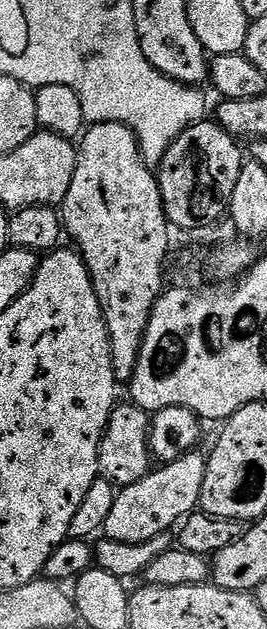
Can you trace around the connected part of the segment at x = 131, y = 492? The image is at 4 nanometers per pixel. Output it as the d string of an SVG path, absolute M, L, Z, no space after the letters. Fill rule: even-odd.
M195 450L170 464L163 464L147 472L140 482L125 485L118 492L116 502L112 502L112 511L108 513L108 522L104 529L107 540L126 542L128 544L139 544L148 542L160 534L170 532L175 526L181 525L182 521L198 508L200 490L204 486L204 470L206 469L206 456L201 451Z

